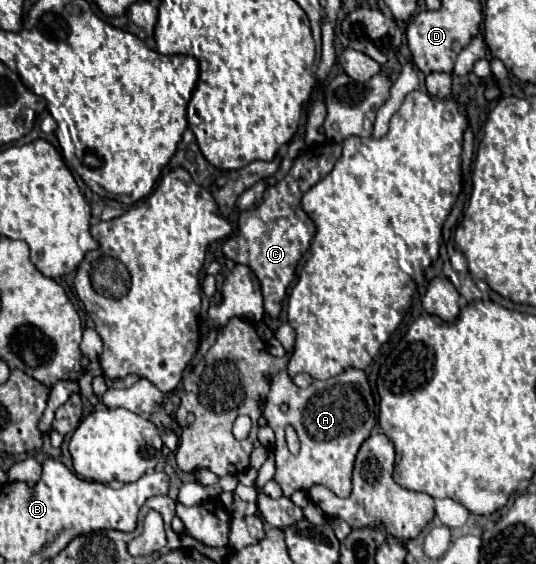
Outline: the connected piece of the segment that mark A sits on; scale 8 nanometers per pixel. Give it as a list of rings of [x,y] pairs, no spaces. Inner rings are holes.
[[[349,368],[343,374],[329,378],[329,380],[313,380],[313,384],[309,388],[299,388],[293,384],[293,378],[289,376],[287,370],[281,370],[279,374],[275,374],[273,382],[271,382],[271,390],[267,394],[267,412],[263,412],[263,416],[267,418],[267,424],[273,428],[277,442],[275,442],[275,464],[277,464],[277,474],[275,480],[281,484],[283,494],[287,498],[291,498],[291,494],[295,490],[309,490],[313,484],[321,484],[325,488],[329,488],[331,492],[335,492],[339,498],[347,498],[351,492],[351,470],[353,470],[353,462],[355,456],[359,452],[359,446],[369,438],[373,426],[375,426],[375,402],[371,396],[371,388],[367,382],[367,376],[363,370],[355,370]],[[287,404],[289,410],[283,412],[281,406]],[[291,424],[301,440],[301,452],[297,456],[293,456],[287,448],[285,442],[285,426]]]

